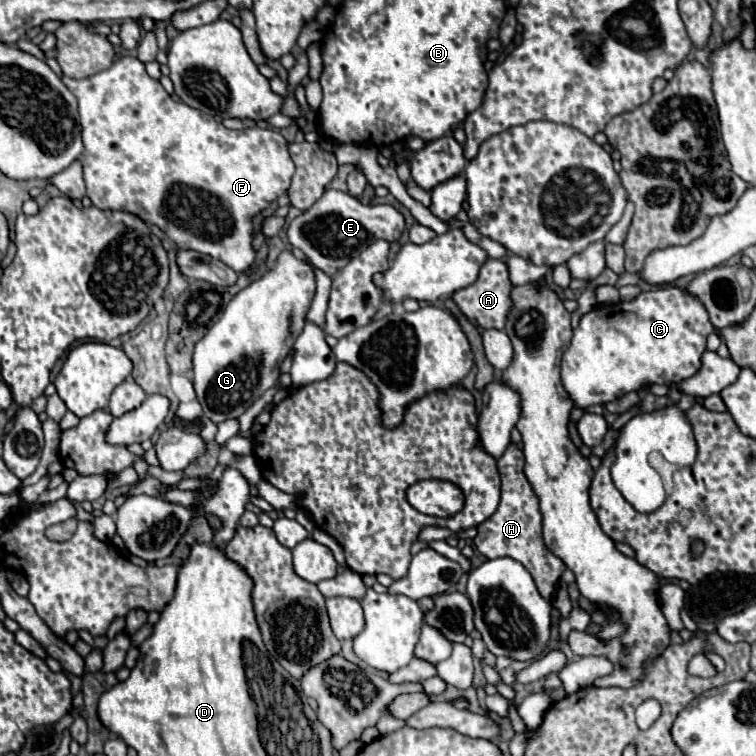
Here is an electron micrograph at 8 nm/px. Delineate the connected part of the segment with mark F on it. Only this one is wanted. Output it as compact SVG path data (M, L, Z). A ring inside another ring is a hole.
M131 56L119 58L107 70L103 70L103 72L91 76L91 78L85 78L85 80L73 80L73 78L63 76L63 84L79 100L79 116L81 116L83 144L85 144L85 150L79 156L79 162L83 164L83 178L85 178L85 186L87 186L87 196L97 208L101 208L101 210L121 210L121 212L135 214L141 220L145 220L147 224L159 226L177 248L197 250L201 254L209 254L209 256L221 260L223 264L227 264L229 268L233 268L235 272L243 272L255 262L255 250L251 248L251 238L253 238L253 222L251 222L251 218L253 218L253 214L257 214L263 208L267 208L281 194L285 194L287 188L289 188L289 180L293 176L293 160L289 160L287 140L277 130L259 128L259 126L245 128L245 130L227 130L221 122L217 122L209 114L203 114L201 110L189 108L183 102L173 102L171 96L161 86L161 82L153 80L145 72L145 66L137 58L131 58Z

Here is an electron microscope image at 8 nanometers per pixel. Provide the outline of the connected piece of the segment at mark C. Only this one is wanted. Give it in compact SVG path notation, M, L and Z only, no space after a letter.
M665 286L641 292L631 302L619 302L611 308L597 306L589 314L585 314L579 326L573 332L571 344L561 360L561 384L575 408L589 408L593 404L607 404L615 398L631 390L641 390L643 384L675 384L681 382L697 368L701 368L701 352L705 352L707 336L715 332L713 324L709 324L709 316L693 296L685 296L683 288Z

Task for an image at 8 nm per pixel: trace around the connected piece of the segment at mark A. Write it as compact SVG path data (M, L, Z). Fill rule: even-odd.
M487 258L485 264L479 270L479 278L471 284L465 286L457 292L453 292L451 300L457 304L457 308L479 328L489 330L489 328L497 328L503 330L505 322L507 322L507 314L511 312L511 282L509 282L509 274L507 274L507 264L503 260L493 260Z

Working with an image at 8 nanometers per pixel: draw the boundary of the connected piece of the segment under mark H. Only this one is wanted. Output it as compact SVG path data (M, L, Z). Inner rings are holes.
M509 444L505 454L501 456L501 460L497 460L497 470L501 476L501 502L499 502L495 514L477 526L477 536L473 538L473 542L475 542L477 550L481 554L485 554L487 558L509 556L509 558L515 558L517 562L521 562L533 576L533 580L539 588L539 594L545 600L551 600L555 586L567 566L555 554L551 554L543 542L539 500L533 494L533 488L523 474L523 464L525 464L523 452L515 444Z

